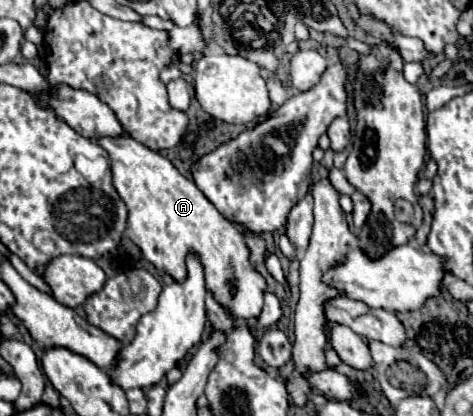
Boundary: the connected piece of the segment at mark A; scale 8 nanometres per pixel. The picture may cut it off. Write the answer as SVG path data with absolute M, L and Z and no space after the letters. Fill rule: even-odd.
M127 135L97 139L97 143L111 157L113 185L129 209L125 233L143 251L143 257L175 281L183 281L187 277L187 253L195 253L205 271L207 291L219 301L223 311L239 319L259 317L267 283L251 265L251 253L243 245L243 231L227 221L197 185L183 177L163 155ZM231 277L235 277L235 293L231 293Z

